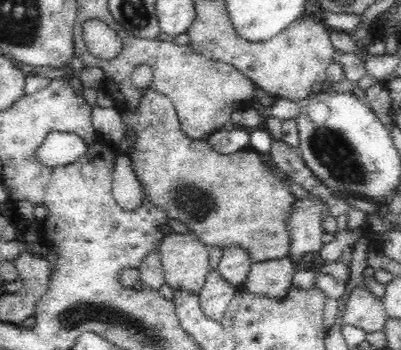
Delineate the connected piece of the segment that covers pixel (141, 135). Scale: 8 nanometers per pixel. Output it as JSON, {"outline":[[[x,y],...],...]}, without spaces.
{"outline":[[[139,89],[139,101],[135,111],[125,111],[123,121],[127,123],[127,131],[135,139],[133,147],[127,149],[127,157],[131,159],[131,169],[139,179],[145,197],[151,205],[165,211],[169,219],[181,221],[189,231],[193,231],[199,241],[209,247],[231,247],[241,245],[251,255],[251,261],[271,261],[283,259],[291,251],[291,239],[287,235],[285,219],[295,201],[291,189],[269,169],[263,167],[261,157],[255,149],[237,151],[233,155],[223,155],[209,147],[209,143],[193,141],[183,133],[183,125],[179,121],[175,105],[169,101],[167,95],[159,91]]]}

